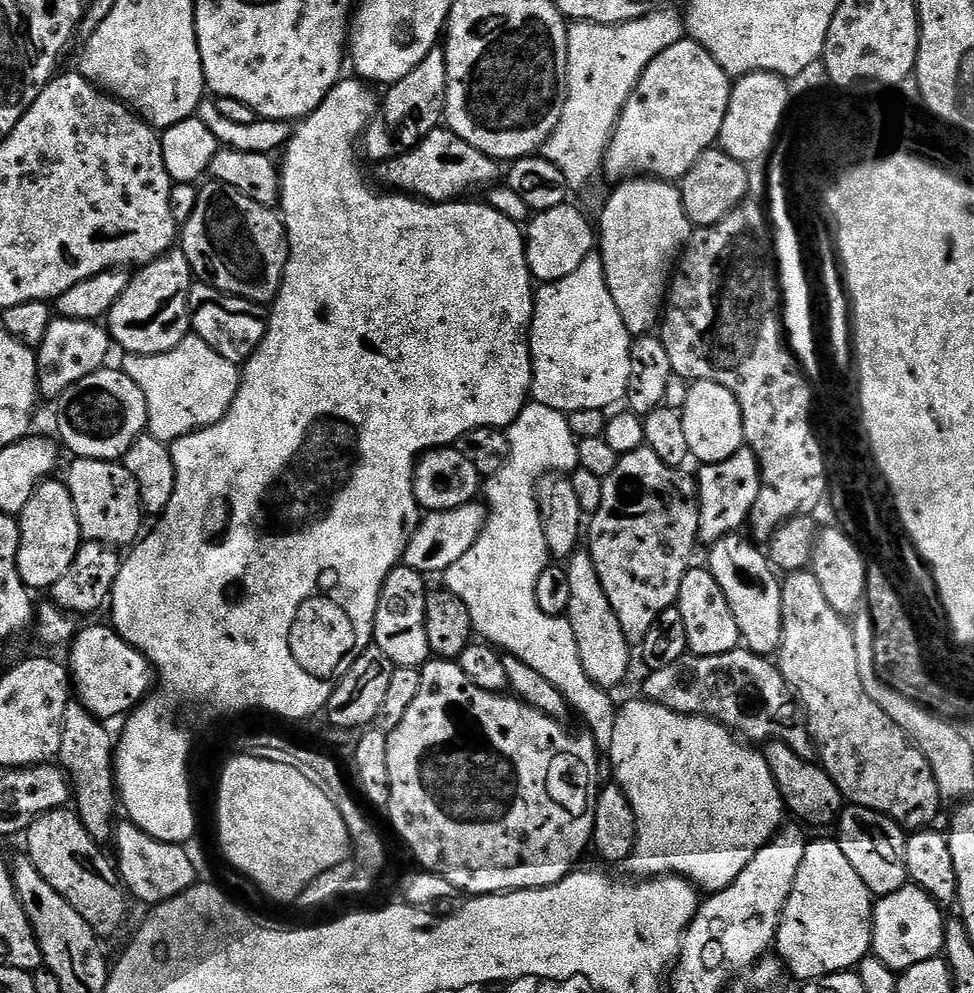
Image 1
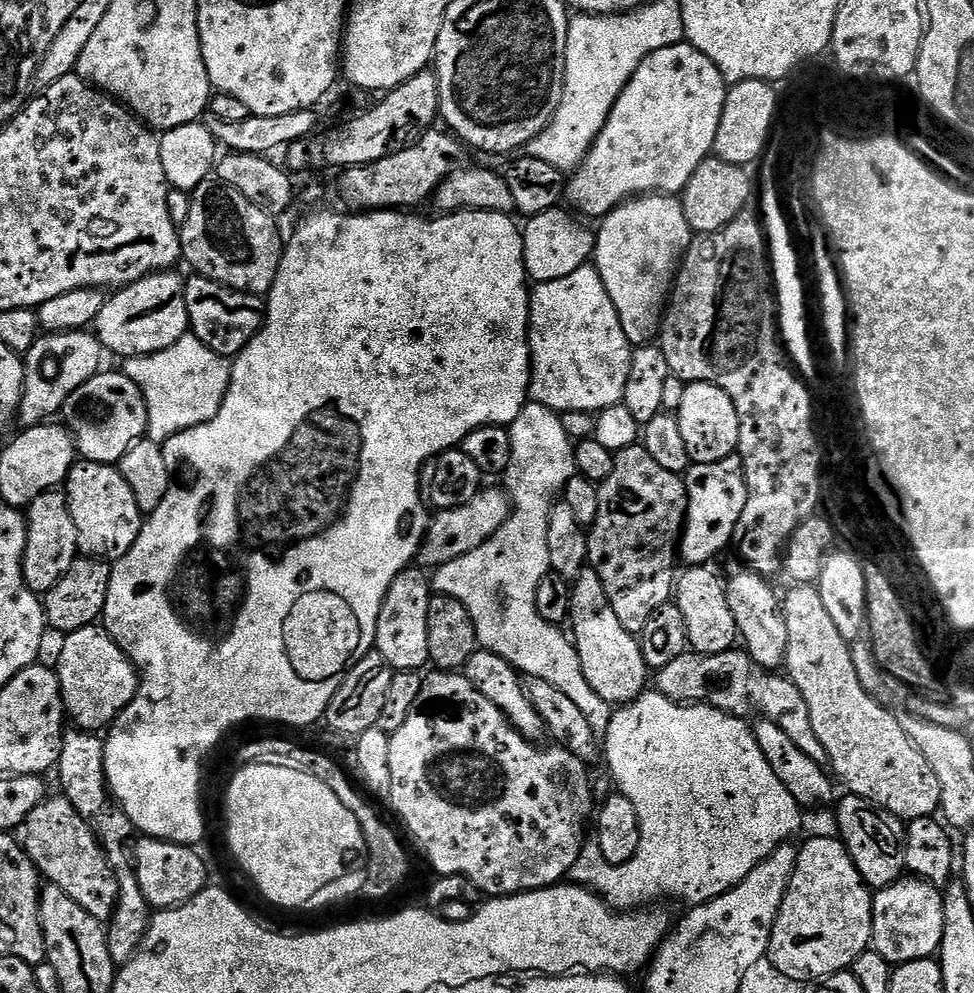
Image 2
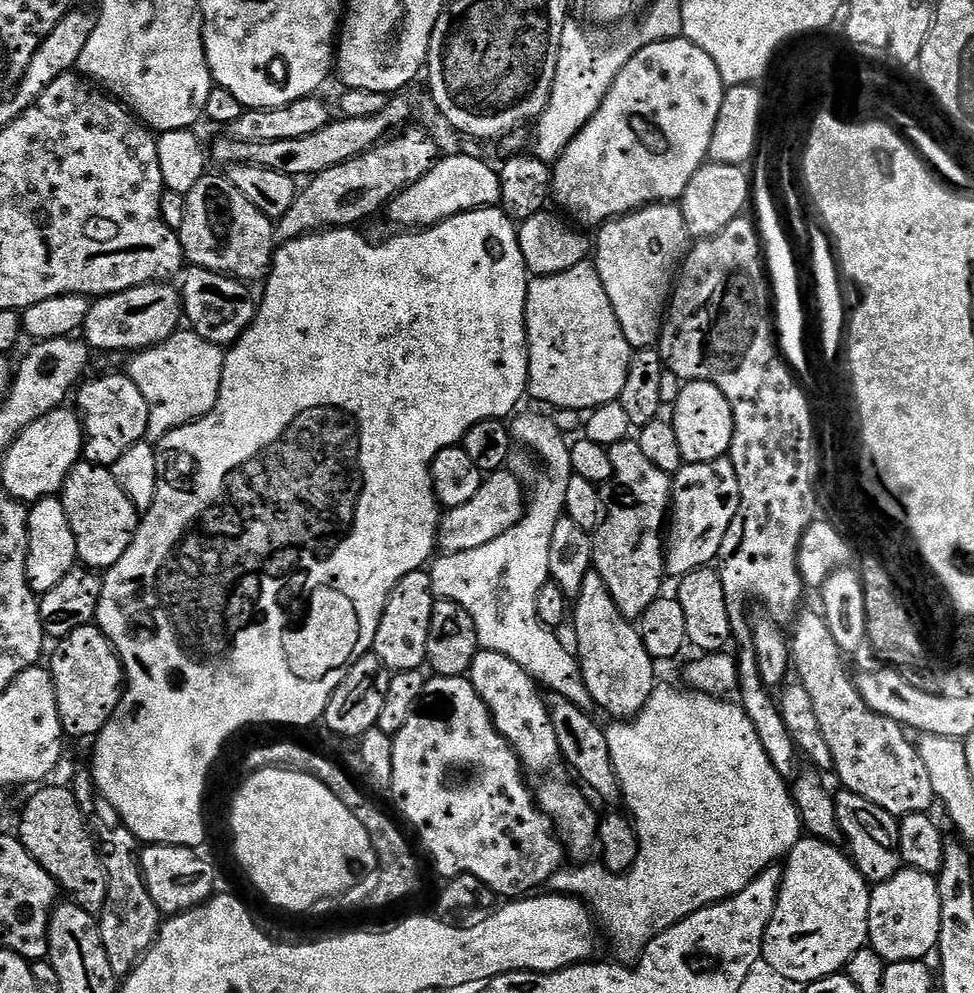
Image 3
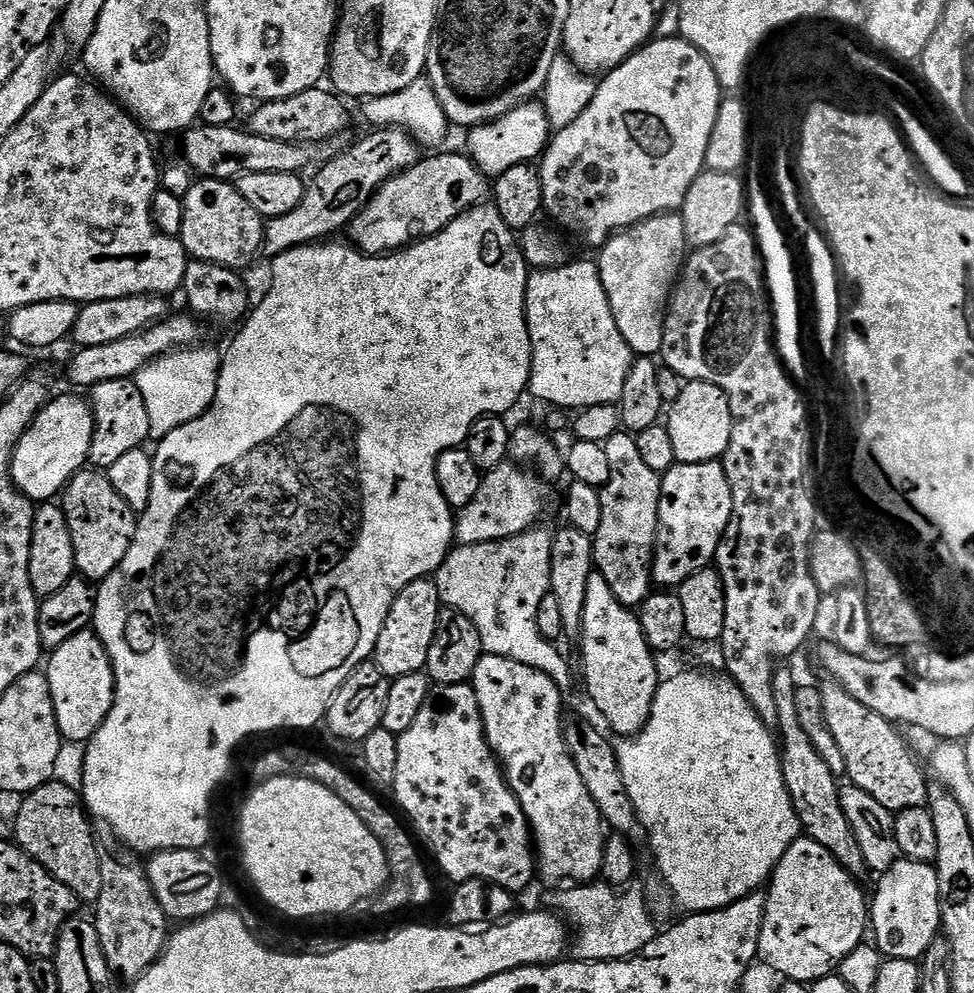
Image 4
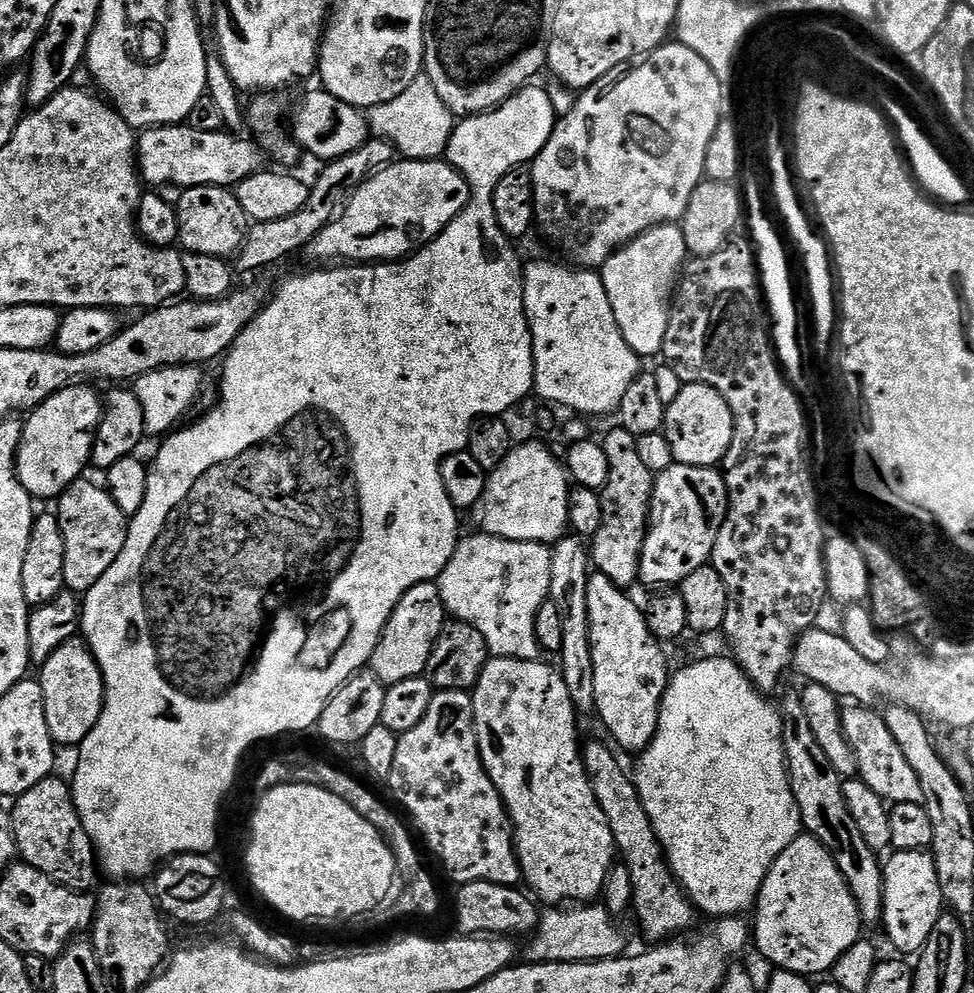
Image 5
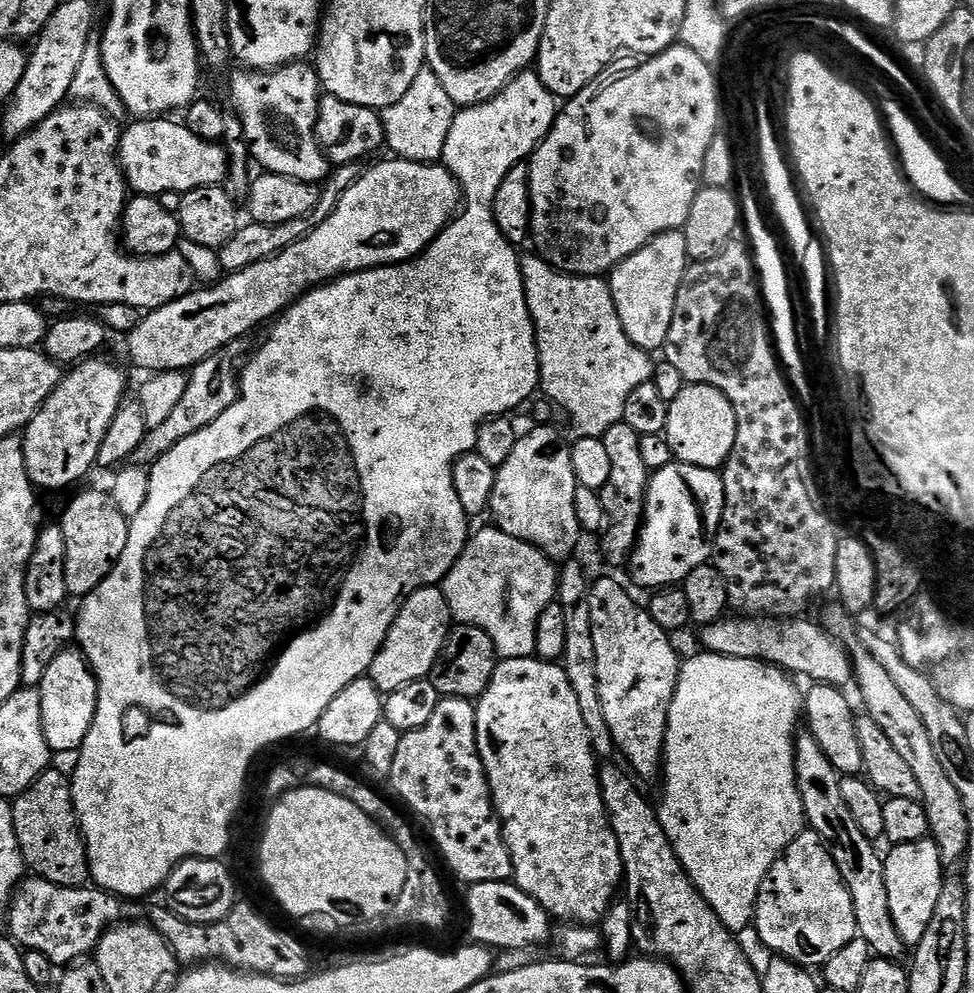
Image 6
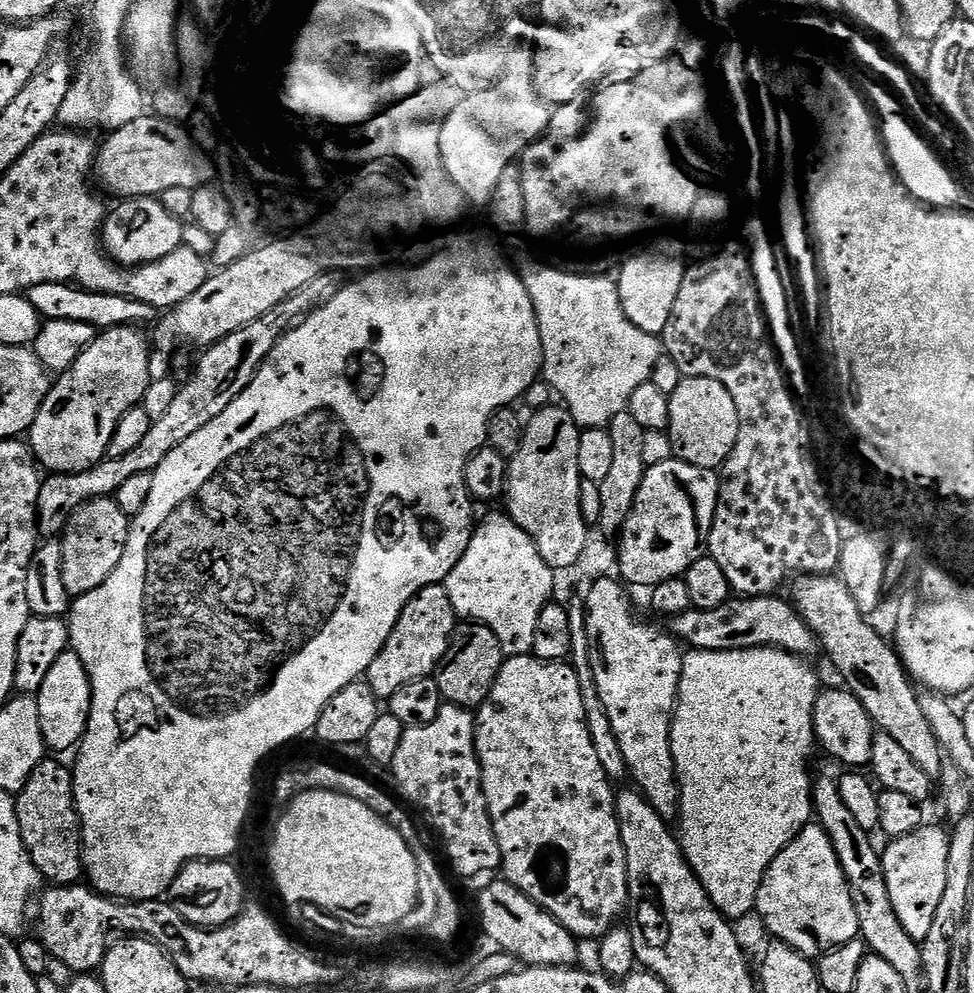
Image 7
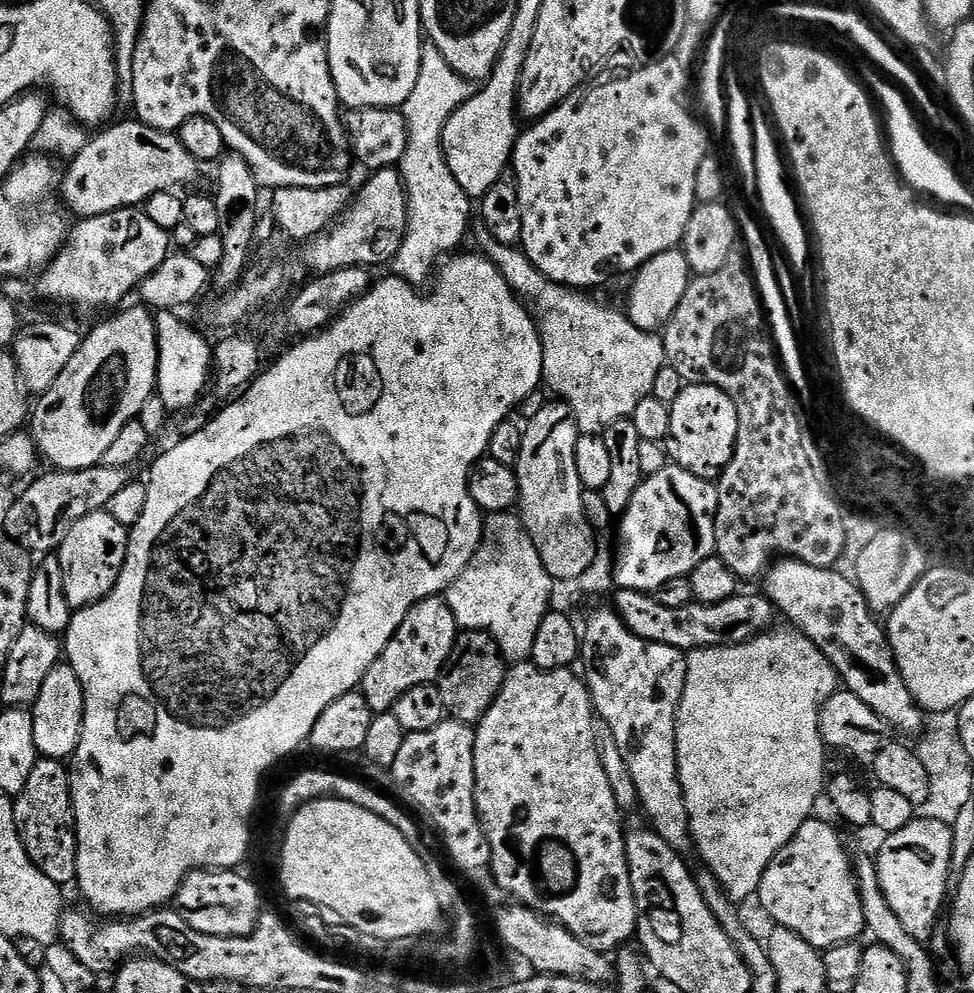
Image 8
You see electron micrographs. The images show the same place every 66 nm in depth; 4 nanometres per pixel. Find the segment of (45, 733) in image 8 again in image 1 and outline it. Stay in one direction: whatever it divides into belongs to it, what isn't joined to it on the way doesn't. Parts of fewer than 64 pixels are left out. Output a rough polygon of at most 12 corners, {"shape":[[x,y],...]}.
{"shape":[[115,628],[77,631],[78,703],[112,722],[153,691],[154,669]]}

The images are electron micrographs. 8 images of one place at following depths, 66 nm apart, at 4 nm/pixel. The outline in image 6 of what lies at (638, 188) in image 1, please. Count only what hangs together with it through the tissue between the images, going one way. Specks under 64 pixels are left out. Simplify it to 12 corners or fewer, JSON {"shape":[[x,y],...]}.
{"shape":[[664,232],[610,273],[622,330],[663,349],[690,261]]}

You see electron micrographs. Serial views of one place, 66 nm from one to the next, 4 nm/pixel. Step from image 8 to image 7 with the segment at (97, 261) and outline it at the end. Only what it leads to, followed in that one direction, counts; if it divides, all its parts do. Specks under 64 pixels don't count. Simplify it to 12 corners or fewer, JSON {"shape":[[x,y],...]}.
{"shape":[[159,199],[119,201],[102,248],[125,269],[181,251],[185,225]]}

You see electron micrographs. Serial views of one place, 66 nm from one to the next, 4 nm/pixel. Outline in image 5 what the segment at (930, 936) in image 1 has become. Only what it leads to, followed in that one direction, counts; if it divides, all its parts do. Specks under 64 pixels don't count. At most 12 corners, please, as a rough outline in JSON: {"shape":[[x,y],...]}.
{"shape":[[931,851],[884,869],[888,940],[918,954],[945,911]]}

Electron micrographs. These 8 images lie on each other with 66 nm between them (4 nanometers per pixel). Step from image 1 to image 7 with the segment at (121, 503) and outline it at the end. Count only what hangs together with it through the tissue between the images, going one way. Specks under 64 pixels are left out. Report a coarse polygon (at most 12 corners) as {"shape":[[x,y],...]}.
{"shape":[[92,500],[62,533],[69,597],[98,590],[122,562],[130,517]]}

